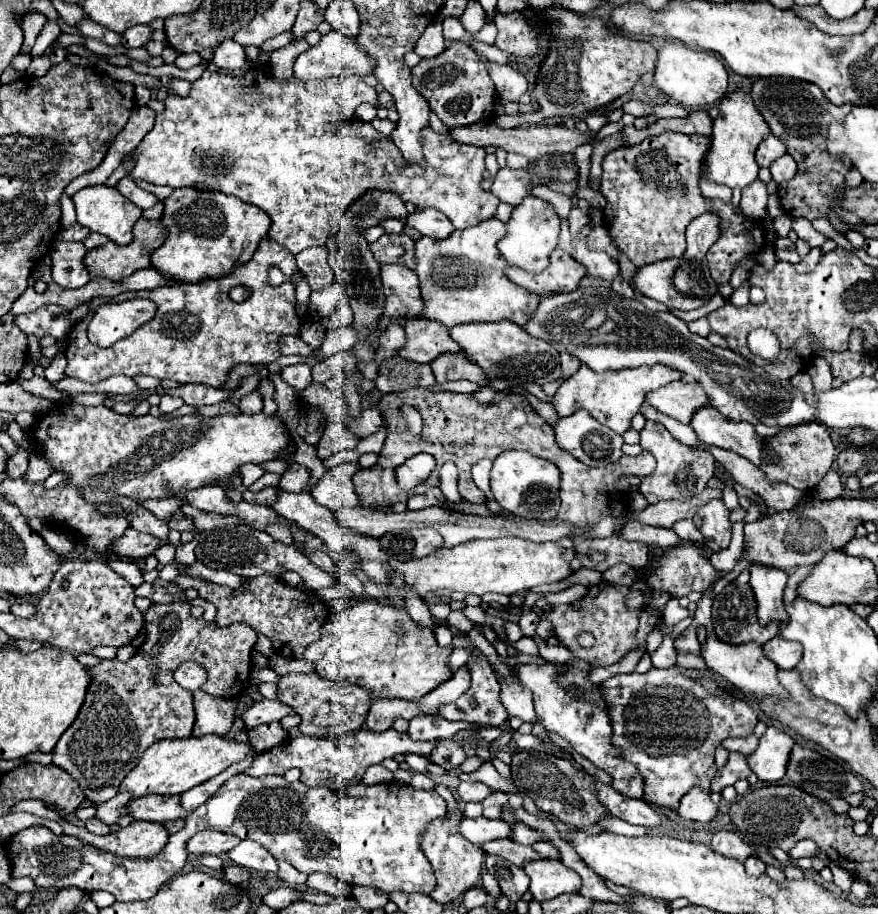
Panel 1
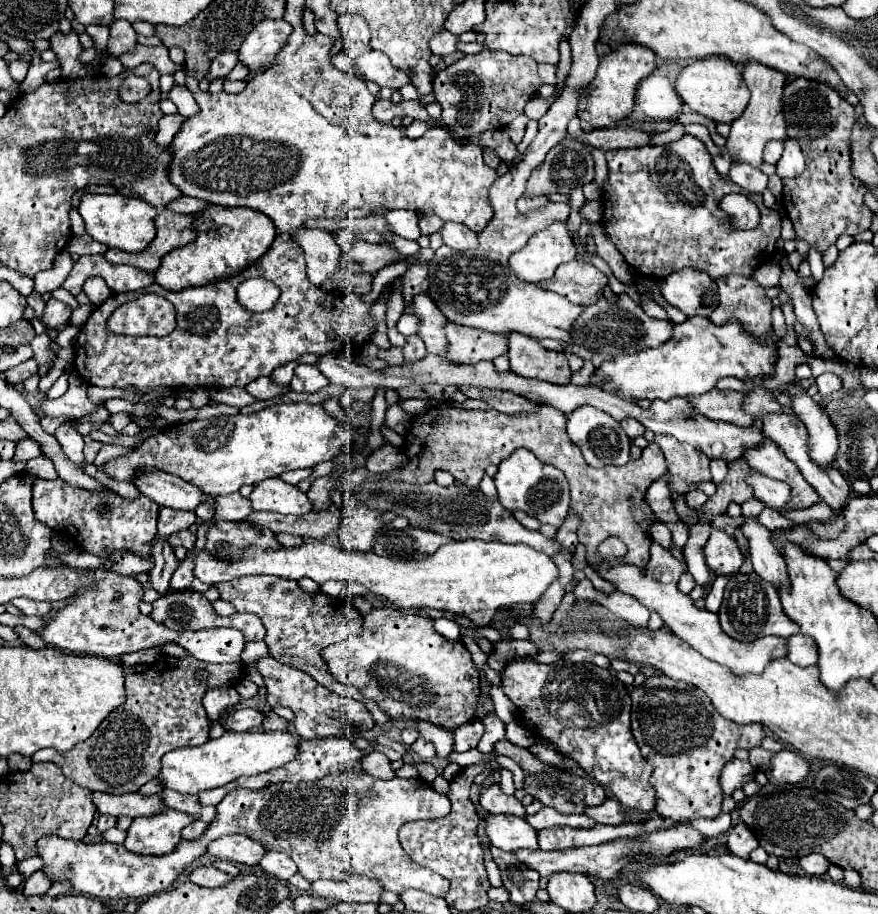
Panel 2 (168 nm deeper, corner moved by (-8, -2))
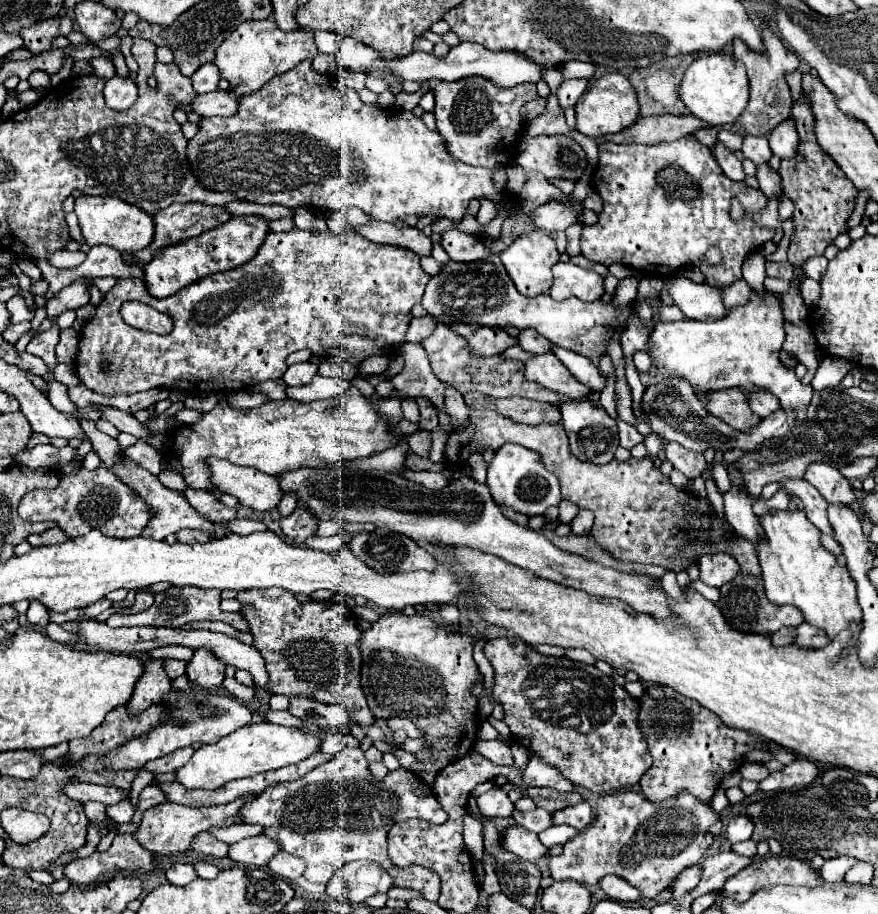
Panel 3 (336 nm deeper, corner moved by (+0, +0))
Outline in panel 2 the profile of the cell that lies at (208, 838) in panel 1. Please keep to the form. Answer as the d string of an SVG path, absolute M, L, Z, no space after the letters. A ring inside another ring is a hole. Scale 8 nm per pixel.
M225 835L225 837L211 841L207 847L207 853L217 859L225 859L225 861L233 861L233 863L257 865L259 857L265 855L265 849L259 841L253 841L249 837Z

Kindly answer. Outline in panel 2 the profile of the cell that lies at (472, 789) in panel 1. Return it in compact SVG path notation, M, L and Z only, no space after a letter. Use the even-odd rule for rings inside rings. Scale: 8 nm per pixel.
M491 783L487 787L481 787L479 793L479 805L489 813L511 813L521 819L525 819L525 807L517 801L513 795L505 795L499 787L499 783Z

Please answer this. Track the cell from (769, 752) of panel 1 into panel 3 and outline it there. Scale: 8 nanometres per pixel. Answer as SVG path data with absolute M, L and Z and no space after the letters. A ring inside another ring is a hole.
M799 759L793 761L791 765L787 765L783 771L771 773L765 781L759 783L761 791L793 791L793 789L803 789L807 785L811 785L819 775L819 769L815 763L807 761L807 759Z

